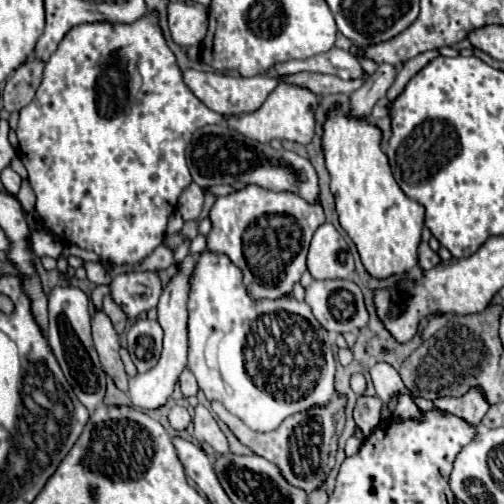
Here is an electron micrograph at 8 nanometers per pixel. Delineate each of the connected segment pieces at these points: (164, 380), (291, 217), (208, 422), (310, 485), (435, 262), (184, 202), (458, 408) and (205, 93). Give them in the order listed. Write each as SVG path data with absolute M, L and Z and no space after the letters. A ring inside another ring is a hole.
M187 256L185 262L181 264L181 270L171 278L171 282L161 294L161 300L157 304L157 314L159 314L157 320L165 332L163 352L157 366L153 366L153 370L147 370L145 374L137 374L129 380L129 400L131 400L131 406L135 408L141 408L141 410L163 408L167 400L171 398L183 368L187 366L187 292L189 292L189 274L193 272L193 266L195 266L195 260Z
M245 186L229 196L215 200L211 212L211 232L207 234L207 250L213 254L225 254L229 260L243 272L245 288L253 300L275 300L293 292L293 286L299 282L301 274L307 270L307 250L313 232L325 222L325 212L321 202L305 202L299 194L293 192L275 192L261 186Z
M201 404L195 408L195 438L199 442L207 442L215 448L215 452L219 454L229 454L229 442L225 438L225 434L221 432L219 424L215 422L215 418L211 416L211 412L207 408L203 408Z
M335 394L333 400L331 400L331 404L325 406L325 408L311 408L309 412L289 416L273 432L255 432L255 430L247 428L237 416L229 414L225 410L225 406L221 406L219 402L211 404L213 412L231 428L231 432L239 438L239 442L243 442L245 446L249 446L257 456L263 456L269 462L277 464L279 470L281 470L281 474L293 486L299 486L305 492L311 492L311 490L319 488L325 482L325 478L331 472L331 468L335 466L337 440L339 440L339 434L341 434L341 430L345 426L343 406L345 406L345 398L341 398L341 396Z
M421 242L421 244L419 244L419 266L421 266L423 270L431 270L433 266L439 266L439 264L441 264L439 254L433 252L433 250L429 248L429 244Z
M191 182L181 194L177 210L181 212L183 220L197 220L201 214L201 208L203 208L203 188Z
M471 388L461 398L439 398L435 400L435 406L459 418L465 418L465 422L469 422L469 426L473 428L479 428L485 412L489 410L489 404L485 402L485 398L479 394L477 388Z
M187 70L183 72L185 84L191 88L191 92L211 110L223 114L223 116L237 116L237 114L251 114L253 110L259 110L265 102L265 98L281 84L279 78L271 76L233 76L233 74L217 74L217 72L199 72L199 70Z

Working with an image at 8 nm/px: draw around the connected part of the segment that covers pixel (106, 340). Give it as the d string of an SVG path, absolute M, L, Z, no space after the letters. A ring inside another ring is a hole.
M97 312L91 320L91 326L93 326L93 344L105 374L113 378L115 386L121 392L127 392L127 374L119 358L119 338L111 326L111 320L107 318L105 312Z

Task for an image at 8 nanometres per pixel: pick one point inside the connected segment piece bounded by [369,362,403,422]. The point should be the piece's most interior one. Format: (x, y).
(386, 380)

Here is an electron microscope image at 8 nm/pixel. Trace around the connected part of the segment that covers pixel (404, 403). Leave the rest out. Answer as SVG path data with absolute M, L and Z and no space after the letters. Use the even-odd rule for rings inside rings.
M399 392L397 400L395 400L393 414L395 414L395 418L401 418L401 420L409 420L409 418L417 420L417 418L421 418L423 412L407 392Z

